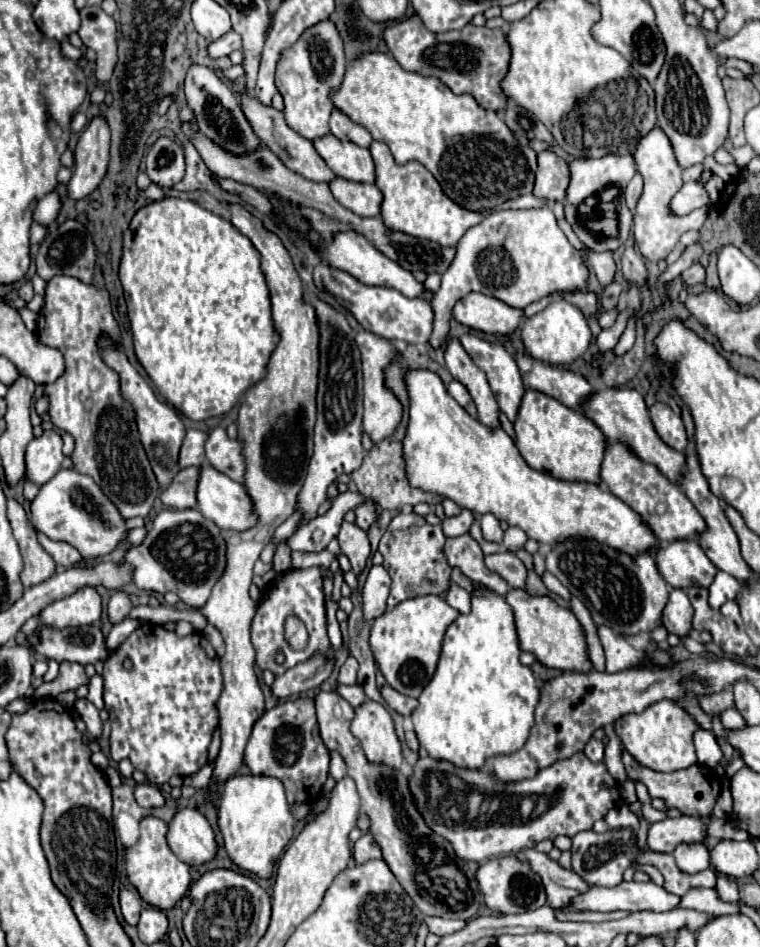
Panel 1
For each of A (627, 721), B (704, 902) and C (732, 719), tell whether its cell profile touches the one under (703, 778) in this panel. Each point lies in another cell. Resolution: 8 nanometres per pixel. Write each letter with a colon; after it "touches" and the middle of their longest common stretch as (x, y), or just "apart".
A: touches (656, 769)
B: apart
C: apart

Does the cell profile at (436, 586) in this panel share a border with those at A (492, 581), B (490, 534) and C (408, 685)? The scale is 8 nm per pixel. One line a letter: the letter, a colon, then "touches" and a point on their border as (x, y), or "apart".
A: touches (445, 553)
B: apart
C: touches (415, 597)

